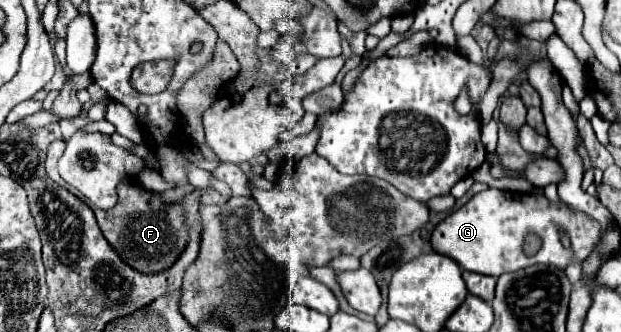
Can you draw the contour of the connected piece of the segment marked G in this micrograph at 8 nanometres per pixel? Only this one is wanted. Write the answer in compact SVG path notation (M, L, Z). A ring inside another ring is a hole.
M488 188L472 196L460 210L444 218L432 232L432 248L440 254L450 256L460 264L462 270L502 276L504 272L516 272L534 264L556 266L566 270L572 262L584 262L592 248L602 236L602 226L582 212L570 210L568 204L550 202L544 194L520 194ZM560 230L566 230L572 246L564 248L560 242ZM534 232L542 238L542 250L534 256L522 252L524 236Z

